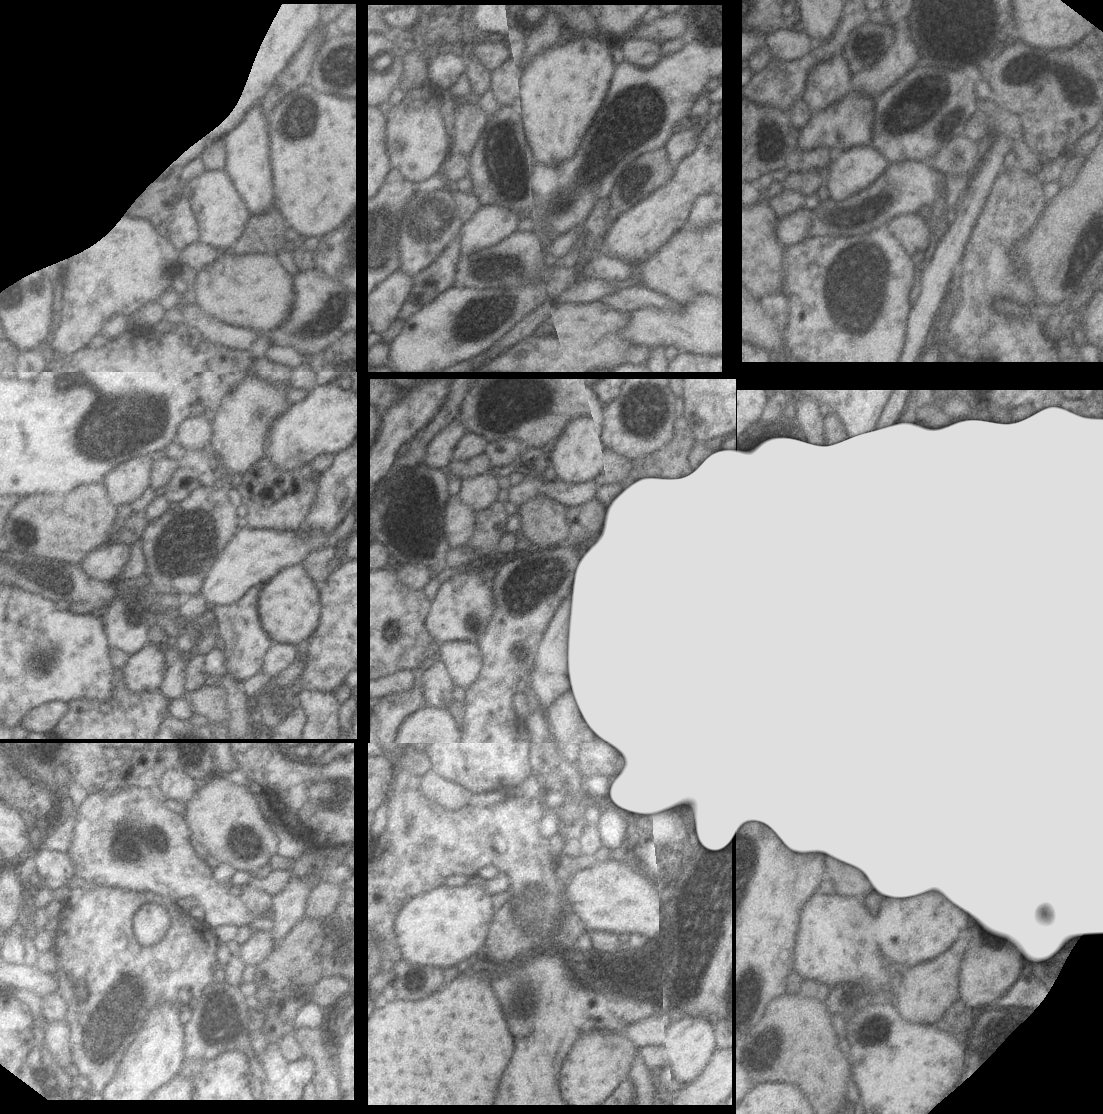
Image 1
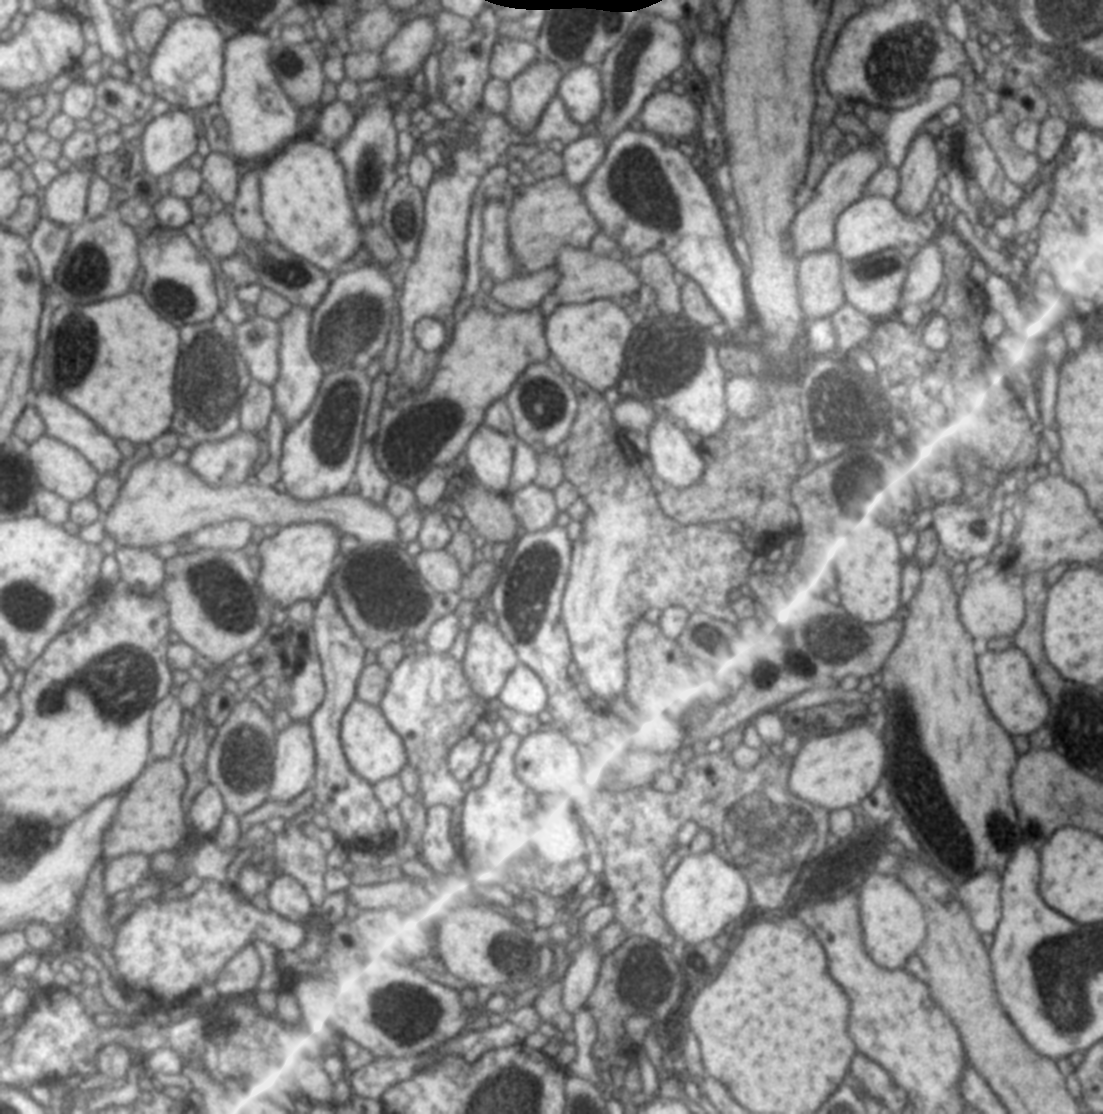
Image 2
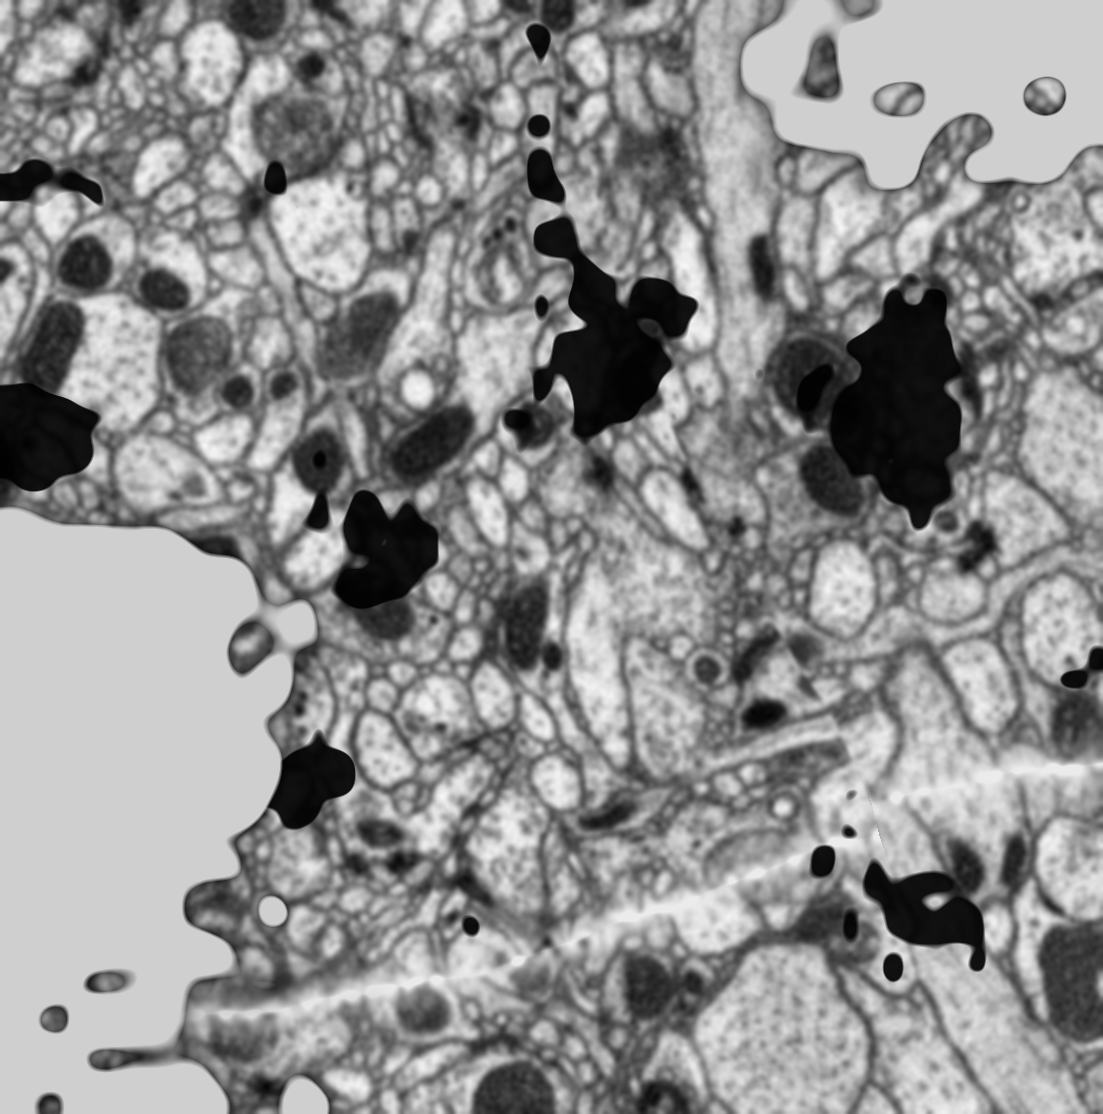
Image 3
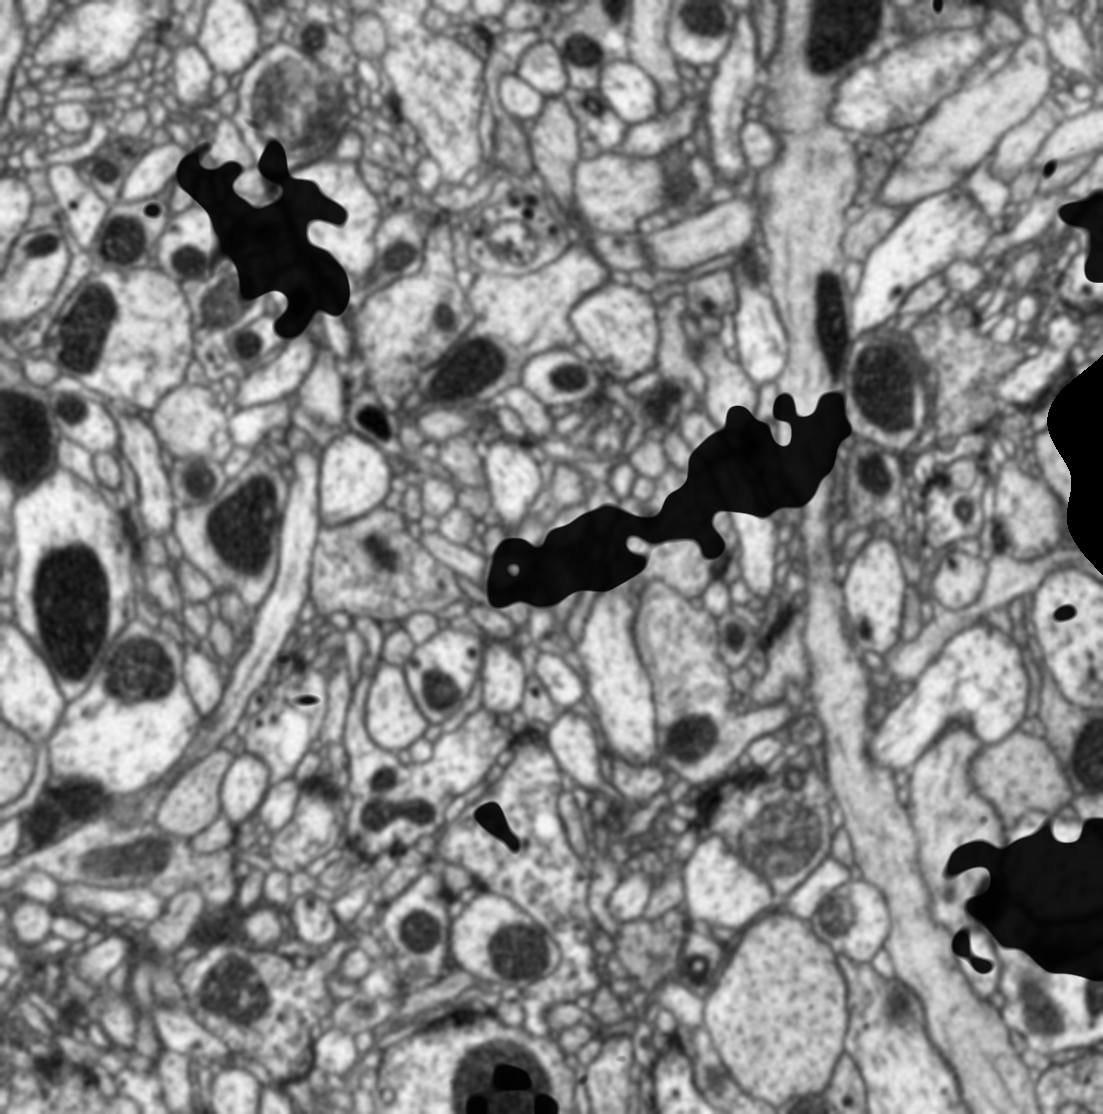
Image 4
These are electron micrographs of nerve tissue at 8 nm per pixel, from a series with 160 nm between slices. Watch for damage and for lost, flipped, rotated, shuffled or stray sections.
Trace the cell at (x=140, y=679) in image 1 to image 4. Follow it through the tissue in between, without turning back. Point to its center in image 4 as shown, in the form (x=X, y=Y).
(x=315, y=923)

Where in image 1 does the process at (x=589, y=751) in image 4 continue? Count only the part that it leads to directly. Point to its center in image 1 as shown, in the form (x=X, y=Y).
(x=430, y=732)

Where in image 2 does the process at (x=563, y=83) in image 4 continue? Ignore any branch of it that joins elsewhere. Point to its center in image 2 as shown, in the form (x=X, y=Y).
(x=508, y=58)

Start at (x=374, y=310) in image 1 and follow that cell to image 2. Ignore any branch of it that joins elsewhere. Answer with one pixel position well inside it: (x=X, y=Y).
(x=256, y=412)

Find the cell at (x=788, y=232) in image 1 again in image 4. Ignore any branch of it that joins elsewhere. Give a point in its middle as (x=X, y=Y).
(x=643, y=140)

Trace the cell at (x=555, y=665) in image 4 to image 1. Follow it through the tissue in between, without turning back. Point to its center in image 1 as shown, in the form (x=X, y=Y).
(x=463, y=660)

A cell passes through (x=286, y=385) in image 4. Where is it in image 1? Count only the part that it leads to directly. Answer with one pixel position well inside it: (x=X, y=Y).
(x=323, y=311)

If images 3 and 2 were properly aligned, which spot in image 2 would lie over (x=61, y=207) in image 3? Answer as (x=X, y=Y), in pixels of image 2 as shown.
(x=66, y=205)

